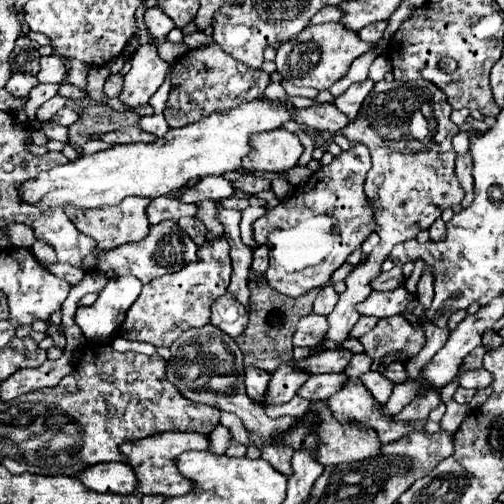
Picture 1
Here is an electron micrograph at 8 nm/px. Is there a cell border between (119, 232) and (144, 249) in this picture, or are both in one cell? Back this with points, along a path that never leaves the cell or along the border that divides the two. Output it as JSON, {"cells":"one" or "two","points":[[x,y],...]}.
{"cells":"two","points":[[96,268],[101,253],[109,252],[111,249],[129,244],[130,242],[143,240],[148,235],[151,225]]}

